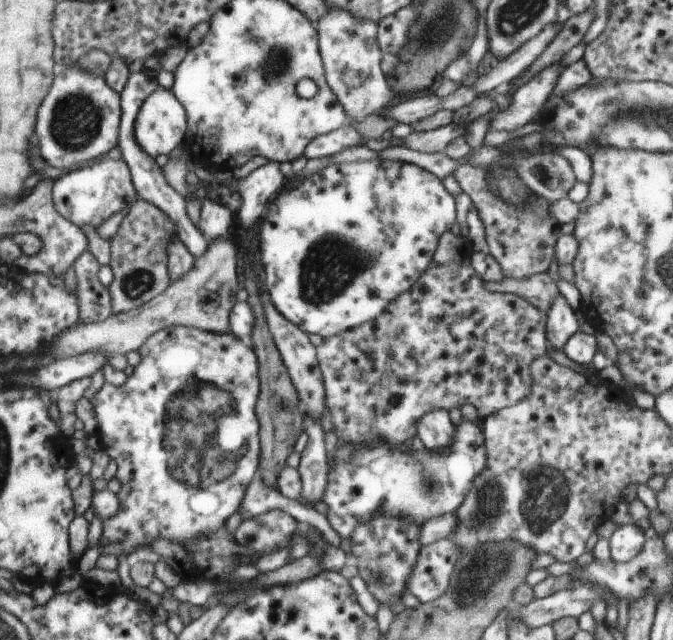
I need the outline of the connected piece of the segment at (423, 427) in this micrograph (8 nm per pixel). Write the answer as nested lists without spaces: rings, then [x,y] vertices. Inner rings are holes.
[[[434,409],[423,414],[417,426],[419,445],[430,451],[448,448],[454,435],[455,426],[445,409]]]

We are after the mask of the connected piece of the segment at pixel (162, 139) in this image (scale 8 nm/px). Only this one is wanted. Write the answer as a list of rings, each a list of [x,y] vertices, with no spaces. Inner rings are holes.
[[[161,87],[144,106],[136,126],[136,135],[140,145],[155,158],[169,156],[176,148],[185,147],[189,134],[189,112],[185,104],[172,90]]]

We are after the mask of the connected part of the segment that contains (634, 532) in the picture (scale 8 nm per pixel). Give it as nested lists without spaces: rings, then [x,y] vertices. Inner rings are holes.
[[[633,524],[620,525],[610,538],[611,561],[631,562],[641,554],[645,543],[644,531]]]

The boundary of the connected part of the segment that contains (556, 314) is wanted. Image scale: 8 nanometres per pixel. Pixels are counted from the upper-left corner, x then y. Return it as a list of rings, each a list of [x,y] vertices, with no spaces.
[[[556,294],[547,314],[549,315],[550,345],[562,351],[566,342],[579,330],[576,312],[570,307],[564,296]]]

